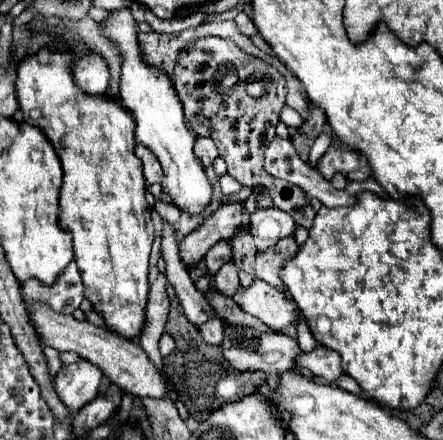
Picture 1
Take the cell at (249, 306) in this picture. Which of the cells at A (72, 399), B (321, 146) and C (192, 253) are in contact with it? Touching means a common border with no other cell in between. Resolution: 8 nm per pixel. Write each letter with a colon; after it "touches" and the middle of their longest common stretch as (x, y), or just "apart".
A: apart
B: apart
C: apart

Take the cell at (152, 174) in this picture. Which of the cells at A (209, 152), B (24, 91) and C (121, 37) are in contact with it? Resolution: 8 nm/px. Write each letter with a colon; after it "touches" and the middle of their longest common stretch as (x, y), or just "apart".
A: apart
B: touches (141, 163)
C: touches (156, 156)

